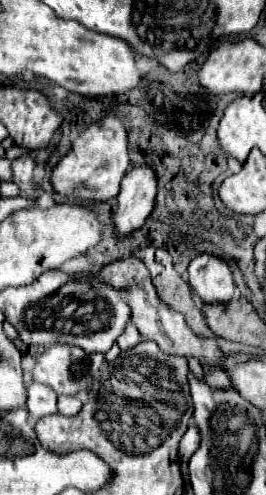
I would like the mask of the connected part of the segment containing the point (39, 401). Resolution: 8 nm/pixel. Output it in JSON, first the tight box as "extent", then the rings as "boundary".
{"extent":[26,381,56,421],"boundary":[[[30,381],[26,385],[26,397],[26,409],[34,421],[56,413],[56,393],[50,393],[44,385],[34,385],[34,381]]]}

